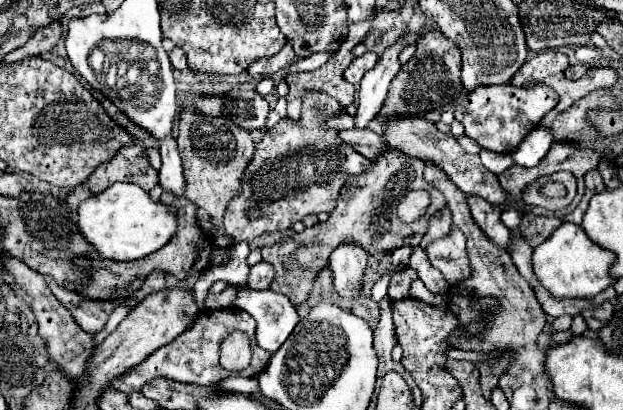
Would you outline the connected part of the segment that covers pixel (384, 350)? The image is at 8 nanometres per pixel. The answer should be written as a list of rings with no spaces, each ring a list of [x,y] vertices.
[[[385,297],[379,301],[381,307],[381,319],[375,329],[375,349],[379,355],[379,371],[377,379],[383,379],[385,373],[397,371],[403,375],[403,379],[411,379],[411,375],[403,369],[401,363],[391,359],[391,347],[395,345],[395,329],[393,329],[393,319],[391,319],[391,299]]]

